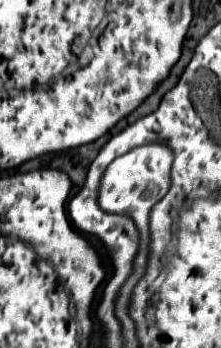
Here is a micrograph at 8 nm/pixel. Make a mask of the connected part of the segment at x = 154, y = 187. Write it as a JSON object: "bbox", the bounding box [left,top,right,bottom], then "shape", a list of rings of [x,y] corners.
{"bbox":[98,145,172,283],"shape":[[[144,145],[128,151],[126,155],[114,159],[102,179],[100,179],[100,189],[98,189],[98,205],[106,213],[126,213],[134,225],[138,227],[140,233],[140,247],[136,253],[136,259],[132,263],[132,273],[126,281],[134,283],[144,275],[146,271],[146,259],[148,259],[148,243],[150,243],[150,233],[148,233],[148,215],[150,209],[168,193],[170,187],[170,167],[172,167],[172,151],[166,145]]]}

